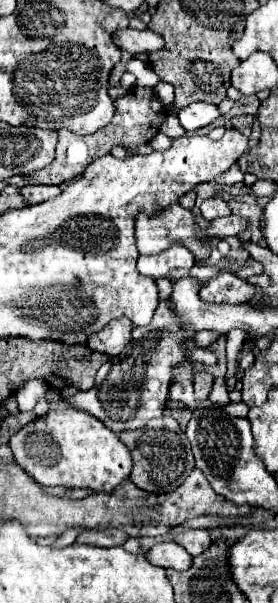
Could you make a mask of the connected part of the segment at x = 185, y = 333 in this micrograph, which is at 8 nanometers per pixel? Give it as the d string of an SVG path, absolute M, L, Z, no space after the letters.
M160 301L152 323L148 327L136 327L132 331L132 339L136 341L132 341L132 345L128 345L118 357L114 357L116 361L108 361L104 367L100 367L94 389L78 391L66 401L76 409L92 413L114 433L144 427L150 419L162 415L168 401L168 389L174 377L174 369L178 365L182 365L186 359L190 365L202 367L216 363L216 355L210 349L194 345L194 335L194 329L184 329L184 325L176 321L172 305Z

